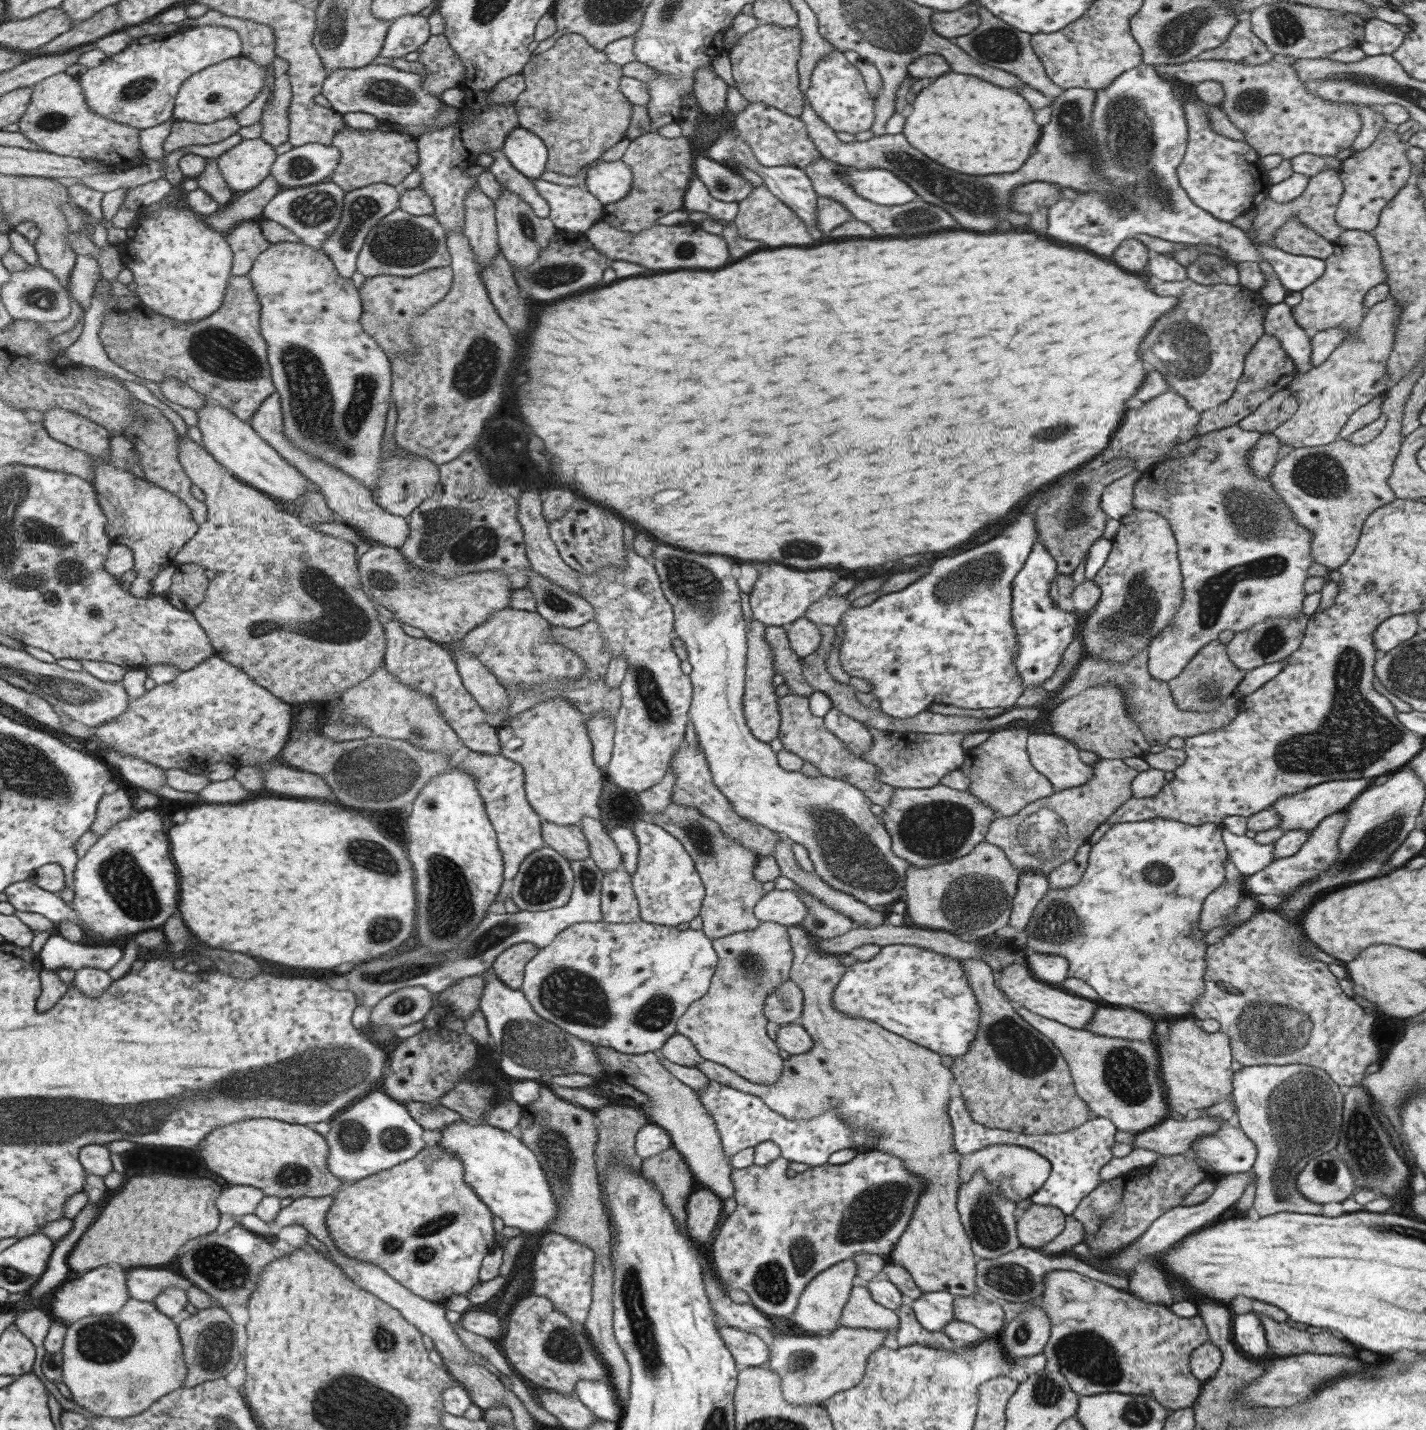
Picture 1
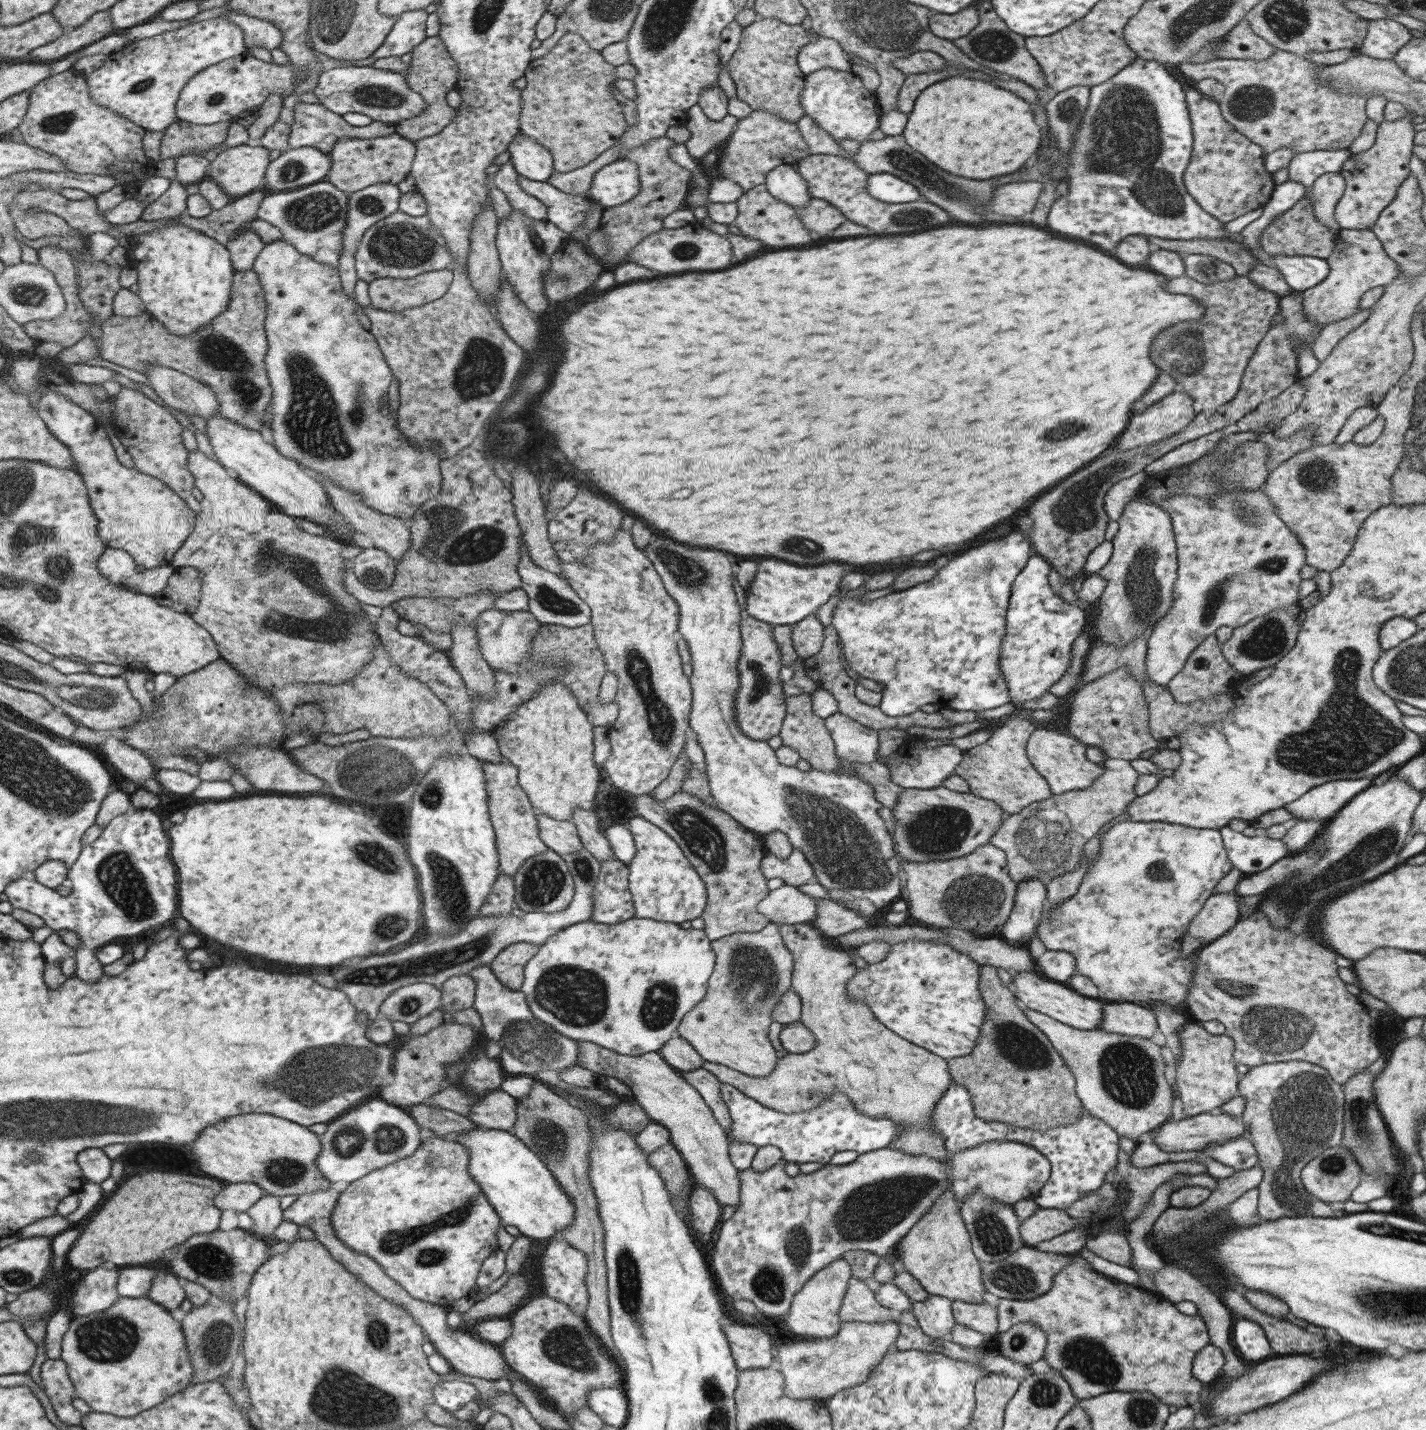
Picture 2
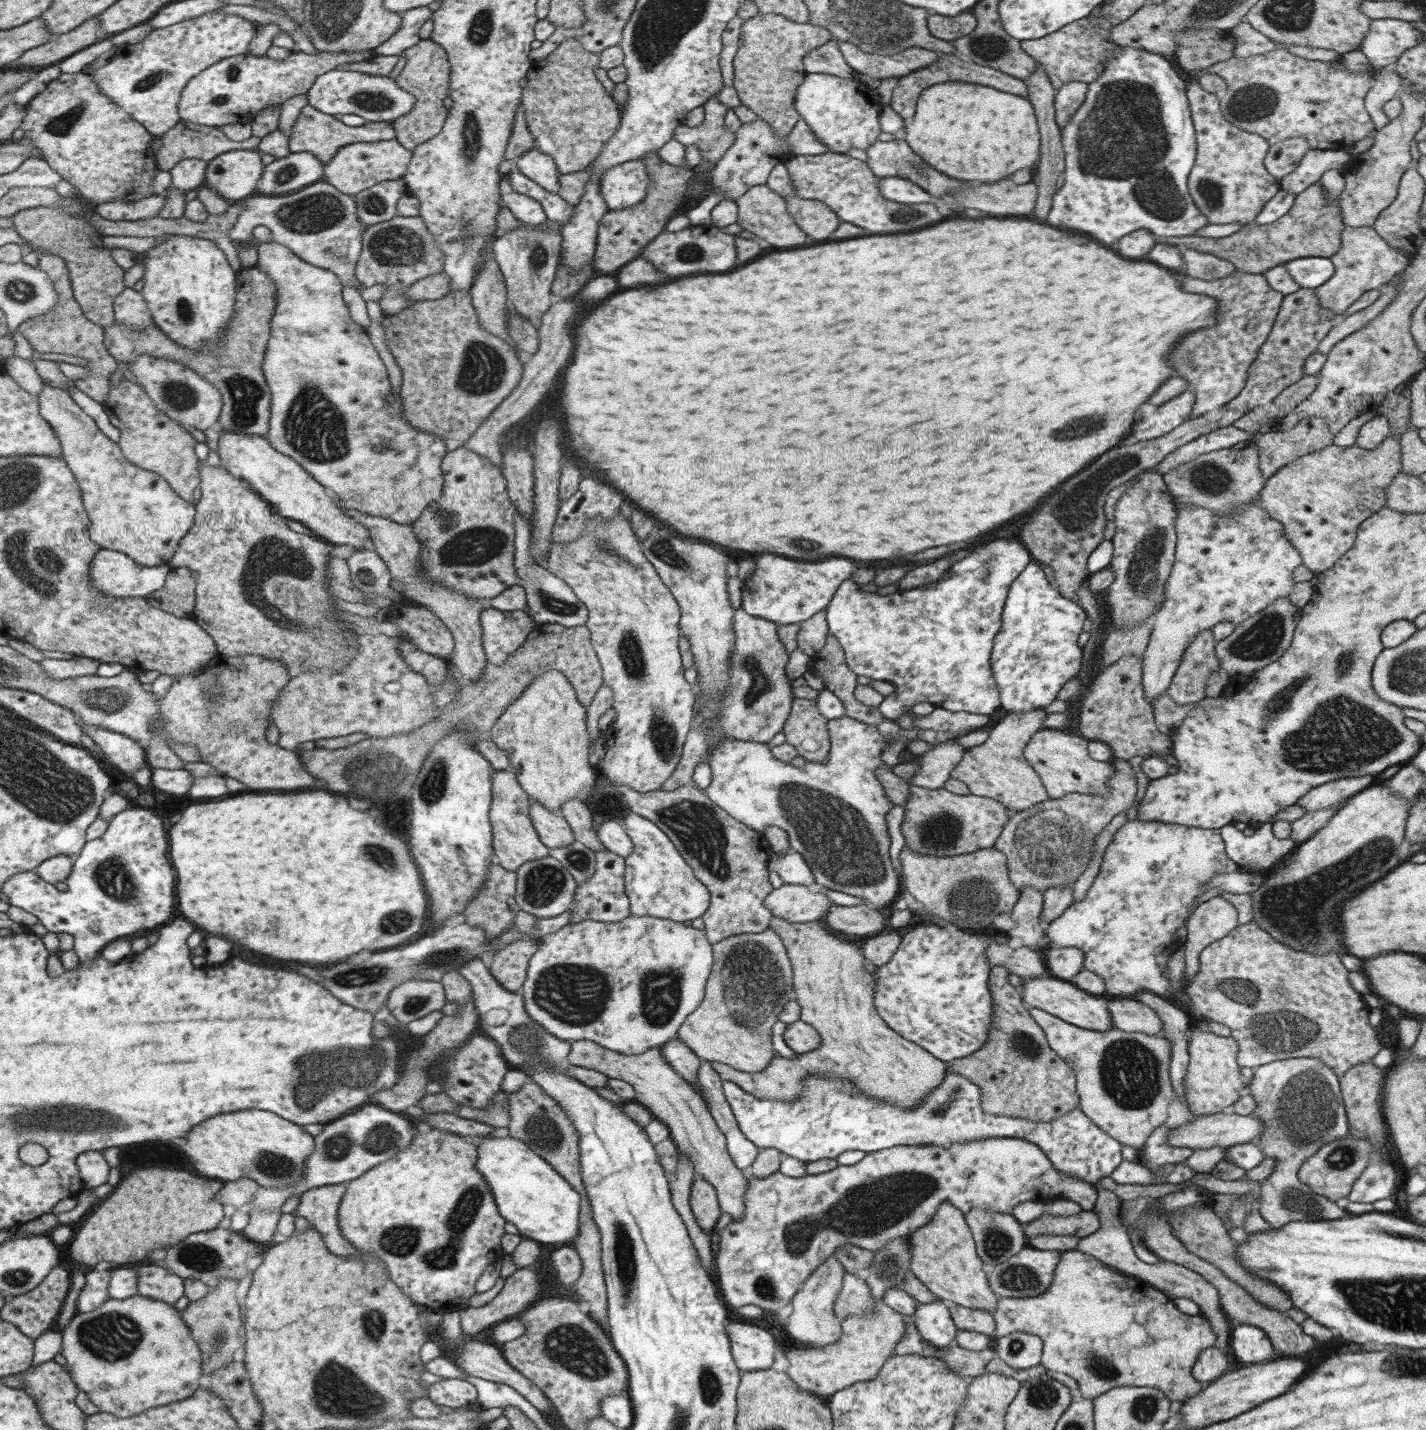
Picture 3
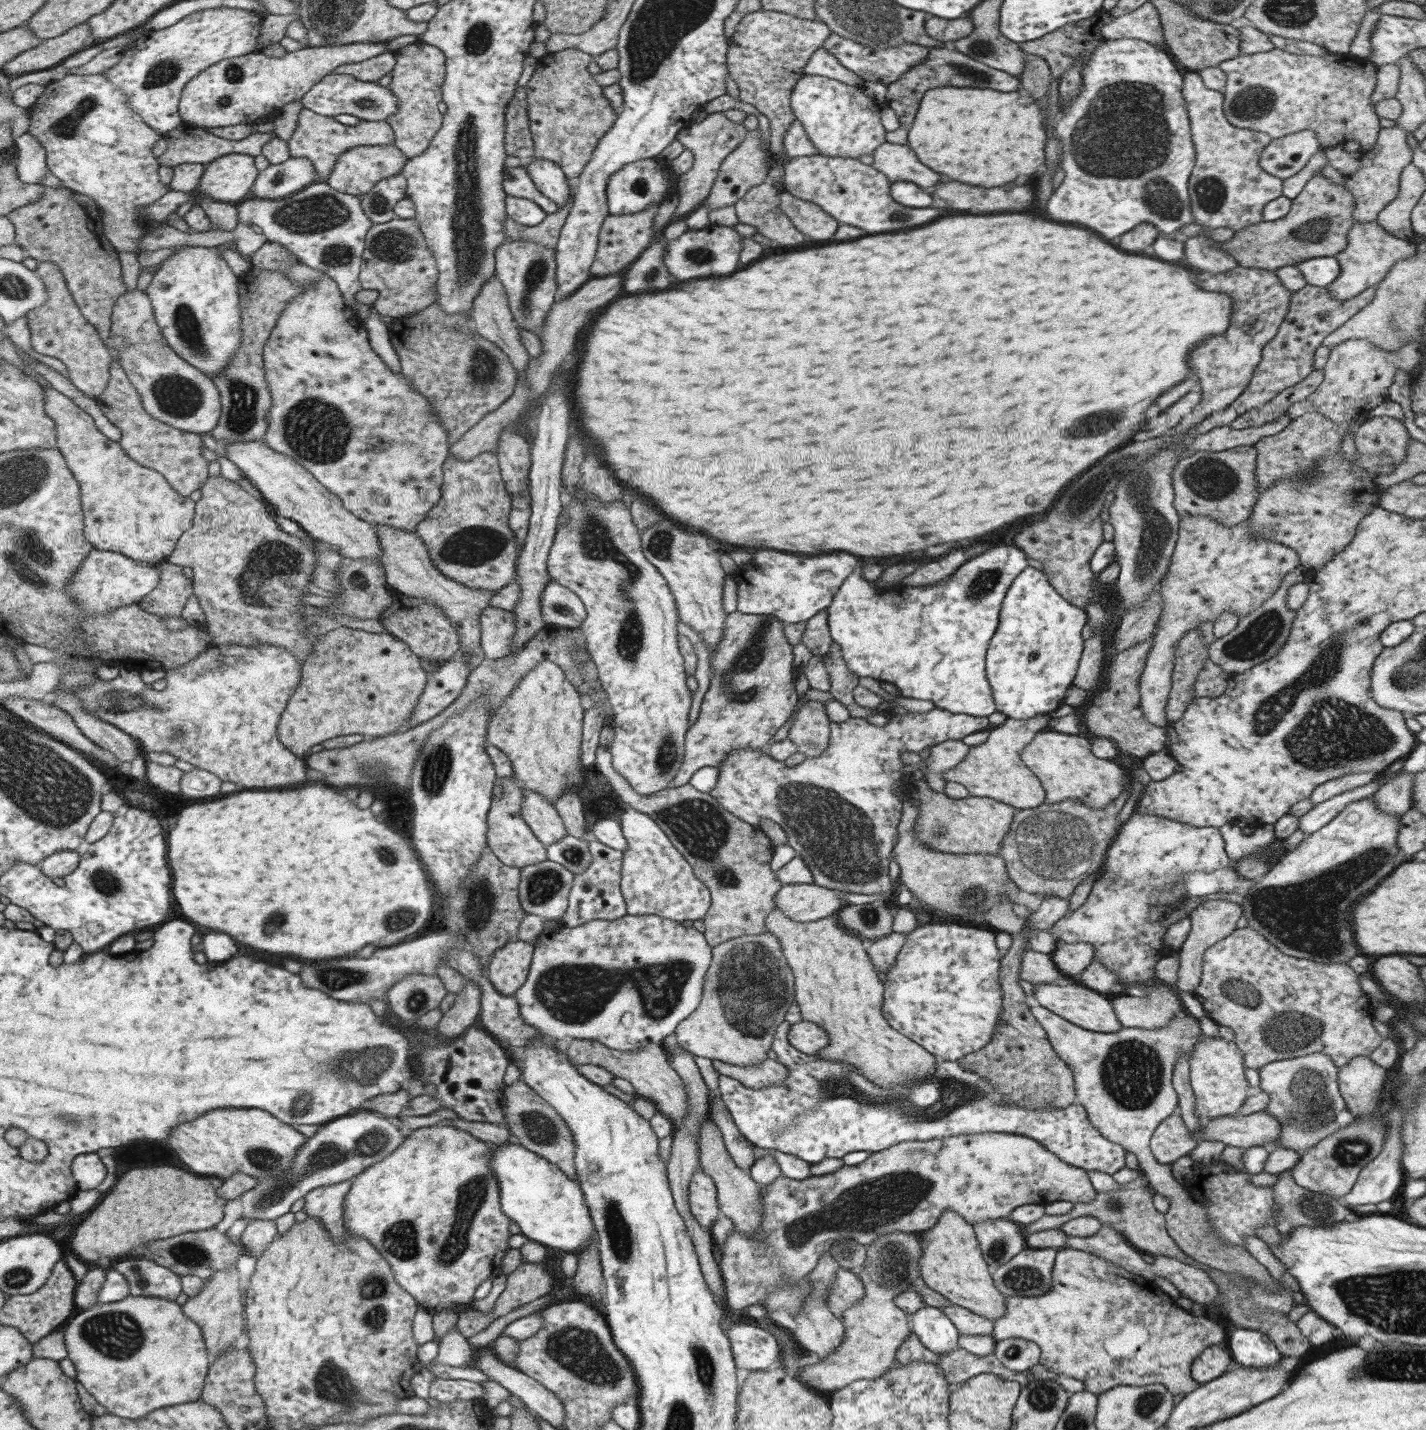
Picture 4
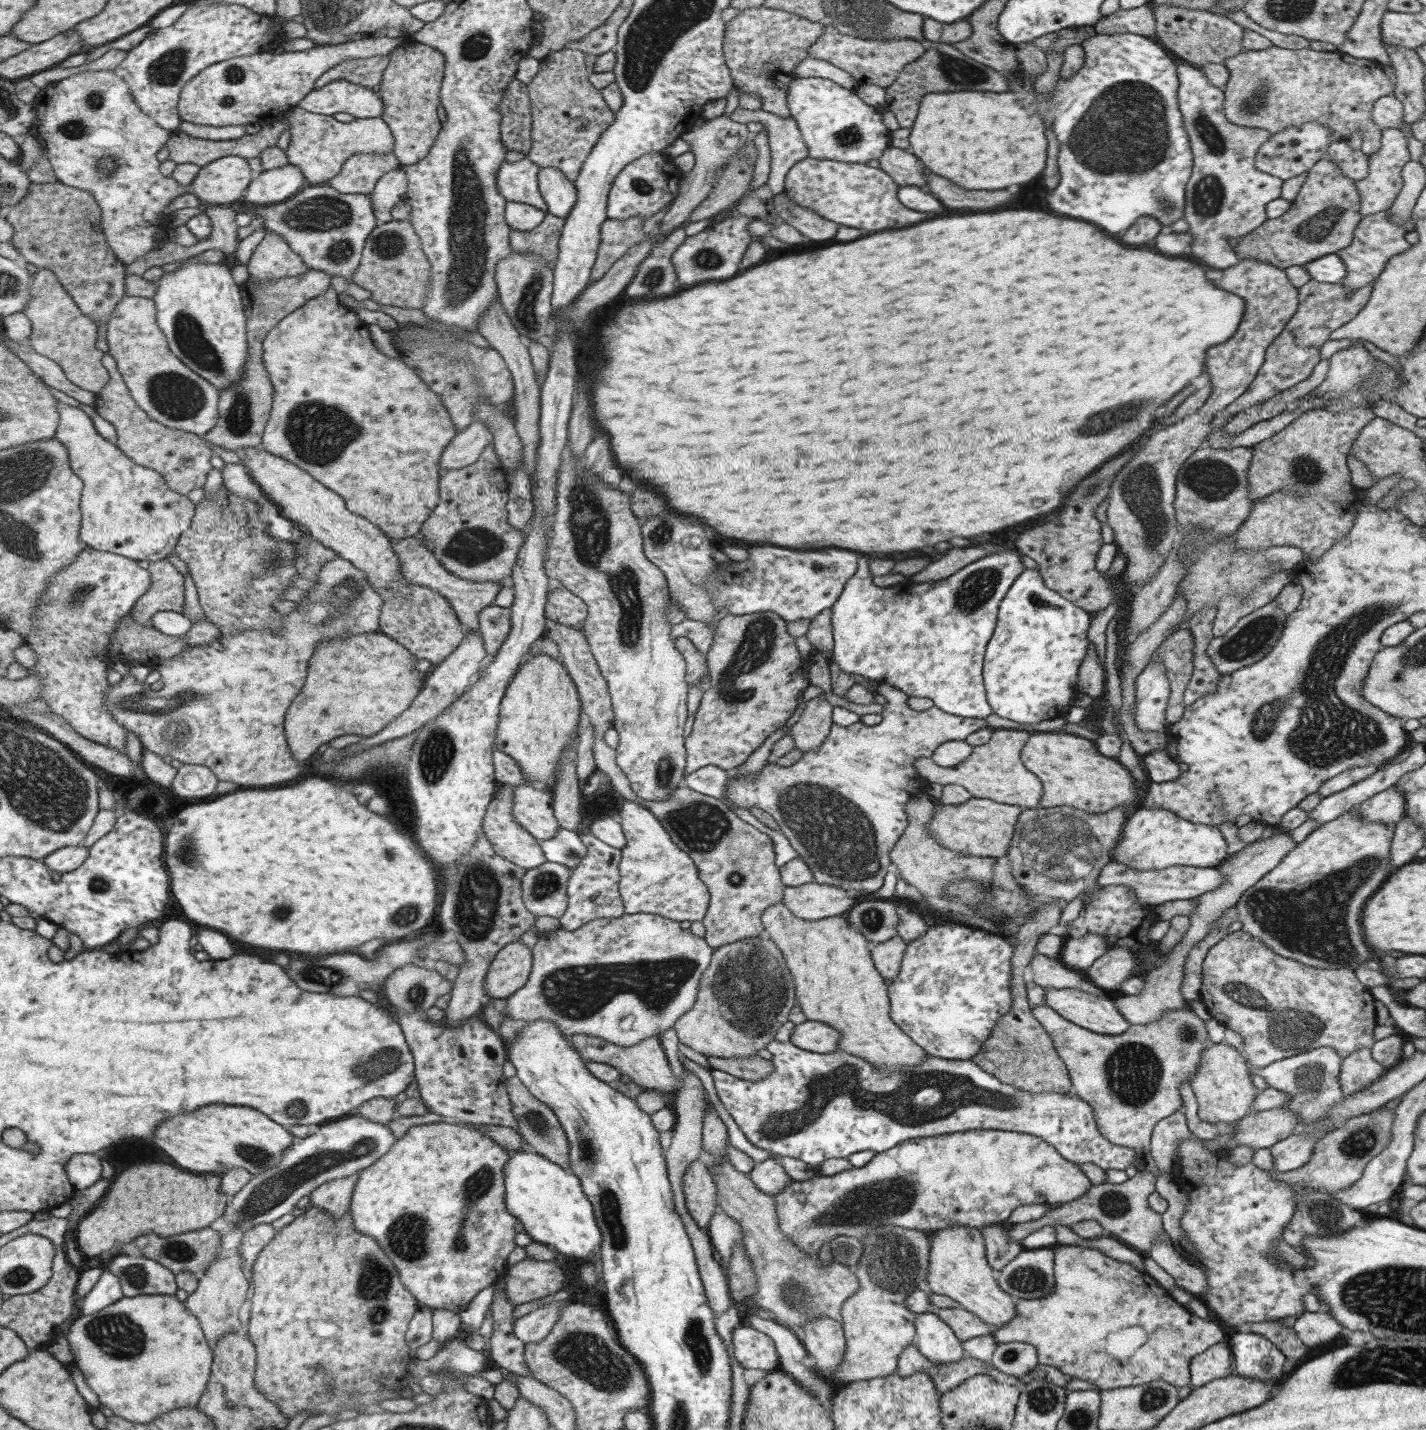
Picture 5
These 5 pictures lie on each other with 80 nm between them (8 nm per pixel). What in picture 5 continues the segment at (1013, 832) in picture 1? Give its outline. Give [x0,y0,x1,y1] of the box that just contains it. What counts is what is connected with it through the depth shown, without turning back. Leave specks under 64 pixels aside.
[1007,805,1124,905]

